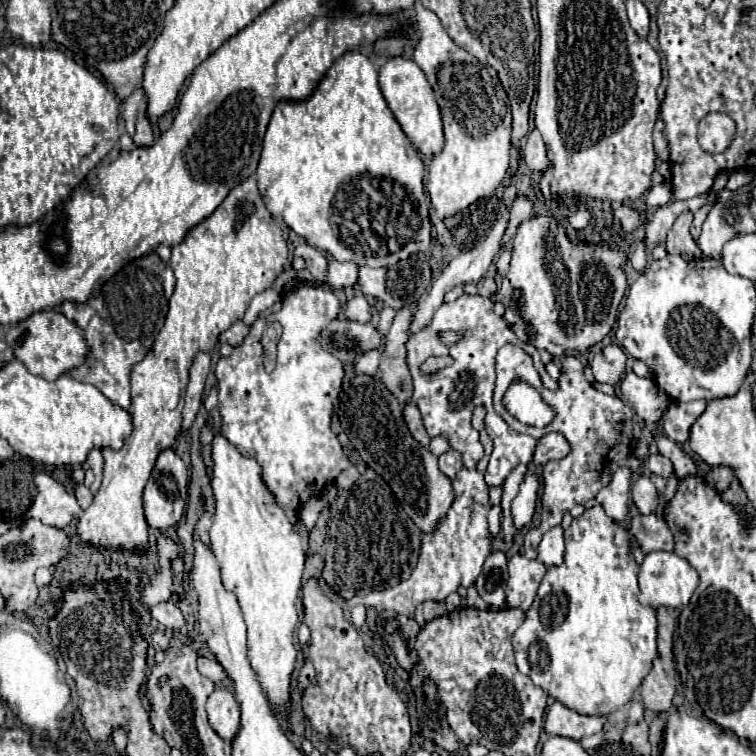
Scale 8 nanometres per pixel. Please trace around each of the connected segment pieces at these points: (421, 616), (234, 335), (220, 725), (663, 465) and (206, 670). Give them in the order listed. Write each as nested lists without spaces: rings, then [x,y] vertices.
[[[427,601],[427,603],[421,603],[415,611],[415,621],[425,627],[429,621],[437,619],[437,617],[443,617],[447,613],[445,605],[443,603],[433,603],[433,601]]]
[[[235,321],[225,333],[221,333],[219,341],[221,343],[229,343],[229,345],[235,347],[235,345],[239,345],[243,341],[243,337],[247,335],[247,331],[249,331],[249,327],[243,321]]]
[[[215,689],[207,701],[207,715],[211,727],[221,739],[231,741],[239,731],[239,705],[229,689]]]
[[[657,453],[657,455],[651,455],[651,457],[647,459],[647,467],[651,469],[651,473],[661,475],[661,477],[665,477],[665,479],[669,479],[671,475],[675,475],[671,461],[669,461],[667,457],[659,455],[659,453]]]
[[[205,657],[199,659],[199,671],[205,677],[209,677],[211,681],[215,681],[215,683],[219,683],[219,681],[225,679],[225,669],[217,661],[211,661],[211,659],[205,659]]]

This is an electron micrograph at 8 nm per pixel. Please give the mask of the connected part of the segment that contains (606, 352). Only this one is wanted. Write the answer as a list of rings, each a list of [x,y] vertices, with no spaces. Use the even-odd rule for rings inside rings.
[[[611,343],[593,357],[591,369],[593,369],[597,383],[617,385],[625,375],[627,355],[625,355],[625,351],[621,351],[621,347],[617,343]]]

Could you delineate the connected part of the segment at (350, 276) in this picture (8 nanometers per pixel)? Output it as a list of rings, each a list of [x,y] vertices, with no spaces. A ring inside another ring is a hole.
[[[329,261],[327,269],[327,283],[333,289],[343,289],[343,287],[353,287],[357,283],[357,271],[359,267],[355,263],[339,263],[339,261]]]

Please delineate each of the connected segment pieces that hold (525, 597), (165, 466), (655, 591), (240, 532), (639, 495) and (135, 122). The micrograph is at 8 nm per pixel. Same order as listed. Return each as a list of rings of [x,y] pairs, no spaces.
[[[513,555],[509,559],[509,579],[505,589],[503,609],[527,611],[537,595],[537,587],[547,567],[537,559],[525,559],[525,555]]]
[[[163,449],[155,461],[155,467],[147,481],[147,487],[143,491],[145,519],[151,527],[167,529],[167,527],[173,527],[181,519],[185,501],[187,501],[187,485],[189,485],[187,465],[181,461],[181,457],[173,449]]]
[[[653,551],[647,553],[638,572],[638,585],[640,589],[640,599],[645,601],[654,609],[665,605],[665,607],[685,607],[693,595],[693,591],[699,585],[699,575],[697,571],[679,555],[669,553],[669,551]]]
[[[214,386],[203,401],[207,423],[213,431],[211,457],[211,489],[215,499],[213,525],[209,529],[211,547],[221,565],[225,589],[237,595],[247,625],[247,649],[251,667],[267,699],[277,711],[285,709],[289,701],[289,681],[295,667],[293,631],[297,625],[295,599],[301,589],[301,575],[305,567],[305,547],[285,509],[273,499],[273,493],[261,479],[261,465],[237,451],[221,435],[221,413],[217,387]]]
[[[645,473],[639,475],[639,479],[631,487],[631,495],[633,495],[633,501],[635,501],[637,509],[643,515],[657,511],[657,507],[659,507],[659,495],[657,495],[655,485],[651,483],[649,475],[645,475]]]
[[[137,87],[125,101],[123,101],[123,119],[127,123],[127,133],[133,137],[135,145],[151,145],[153,131],[147,117],[147,99],[145,91]]]

